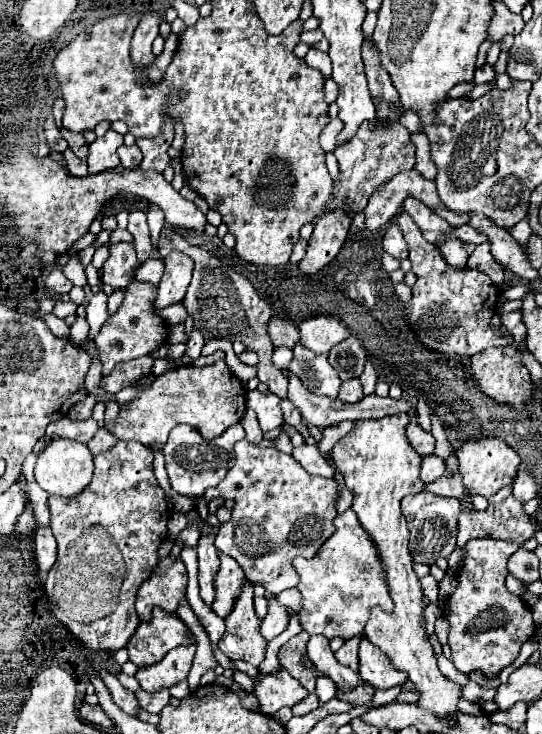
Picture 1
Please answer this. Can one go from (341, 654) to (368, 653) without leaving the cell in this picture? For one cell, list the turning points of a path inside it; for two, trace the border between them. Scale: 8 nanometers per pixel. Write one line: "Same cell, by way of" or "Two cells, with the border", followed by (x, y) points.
Two cells, with the border (358, 672), (358, 651), (361, 640), (364, 637)

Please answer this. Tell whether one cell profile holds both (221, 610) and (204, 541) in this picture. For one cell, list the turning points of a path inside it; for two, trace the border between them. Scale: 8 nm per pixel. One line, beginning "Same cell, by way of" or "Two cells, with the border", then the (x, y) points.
Two cells, with the border (212, 607), (213, 602), (215, 602), (216, 600), (215, 580), (220, 570), (220, 560), (218, 557), (218, 551)

